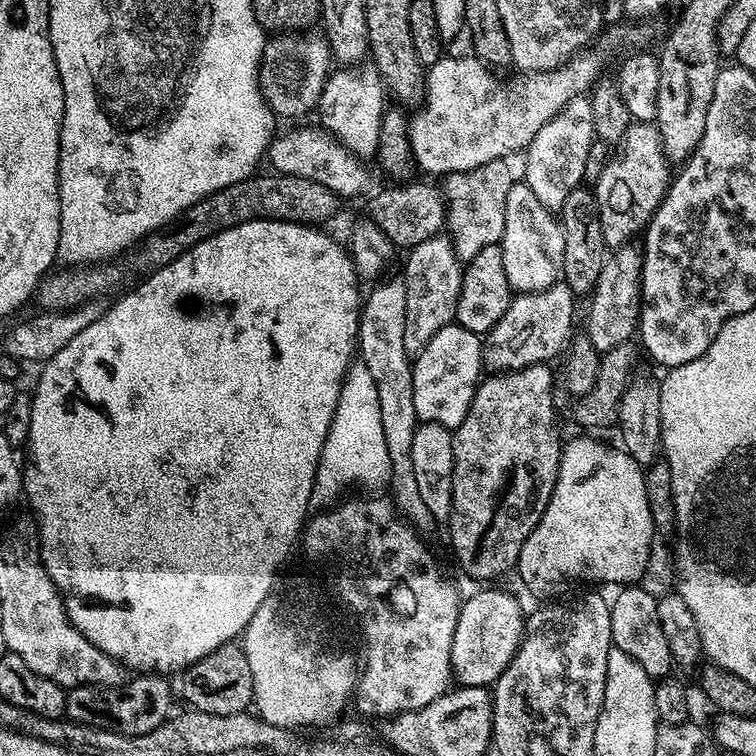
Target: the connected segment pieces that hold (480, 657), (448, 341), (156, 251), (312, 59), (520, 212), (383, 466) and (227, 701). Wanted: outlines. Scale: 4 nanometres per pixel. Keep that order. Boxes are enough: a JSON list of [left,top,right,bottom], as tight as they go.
[[451,586,526,687],[412,322,482,430],[131,175,342,274],[260,31,333,117],[499,182,564,293],[312,363,391,505],[179,642,254,714]]

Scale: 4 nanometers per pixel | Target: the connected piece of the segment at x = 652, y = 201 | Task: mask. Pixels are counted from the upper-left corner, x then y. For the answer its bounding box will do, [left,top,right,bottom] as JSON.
[594,122,670,250]

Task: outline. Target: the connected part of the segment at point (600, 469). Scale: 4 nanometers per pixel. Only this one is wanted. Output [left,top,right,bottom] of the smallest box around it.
[518,434,654,588]

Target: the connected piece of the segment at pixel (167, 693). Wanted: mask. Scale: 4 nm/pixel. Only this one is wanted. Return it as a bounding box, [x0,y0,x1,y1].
[64,672,174,736]

